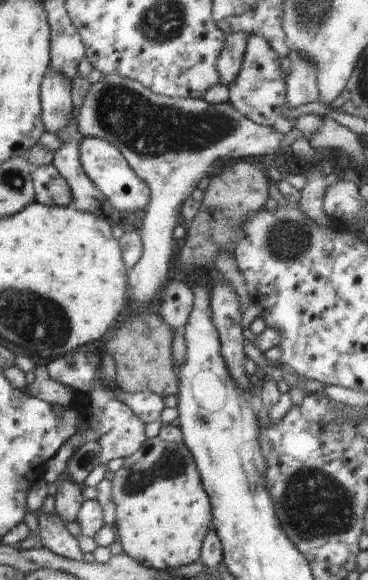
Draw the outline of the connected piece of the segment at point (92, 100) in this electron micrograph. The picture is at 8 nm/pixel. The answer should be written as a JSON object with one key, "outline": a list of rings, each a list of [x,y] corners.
{"outline":[[[102,74],[99,82],[91,84],[83,98],[77,124],[84,137],[99,137],[113,144],[127,160],[133,172],[147,183],[151,191],[149,204],[145,208],[143,229],[140,230],[143,252],[127,275],[131,298],[139,302],[144,309],[157,298],[157,294],[165,288],[168,280],[171,280],[169,272],[175,270],[175,266],[171,264],[175,264],[178,247],[178,242],[173,238],[173,230],[181,224],[181,208],[199,182],[209,177],[220,164],[225,164],[233,158],[243,160],[251,156],[274,153],[281,146],[281,140],[285,138],[284,134],[275,131],[273,127],[255,124],[241,112],[237,112],[229,102],[210,104],[204,99],[179,99],[158,95],[145,88],[141,82],[118,74]]]}

